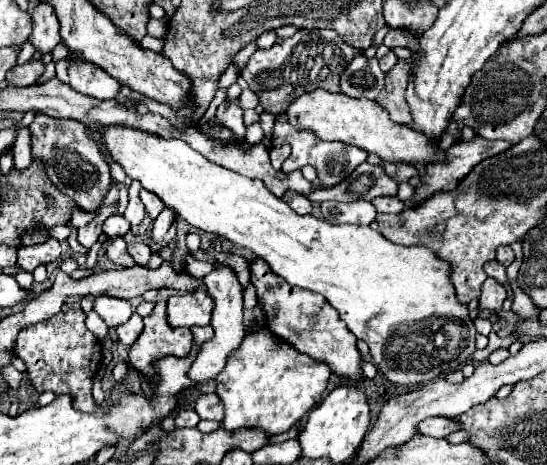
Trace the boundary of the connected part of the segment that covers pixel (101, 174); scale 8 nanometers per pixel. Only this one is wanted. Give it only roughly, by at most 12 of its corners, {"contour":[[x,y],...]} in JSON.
{"contour":[[36,114],[32,156],[80,210],[106,198],[110,164],[84,124]]}

